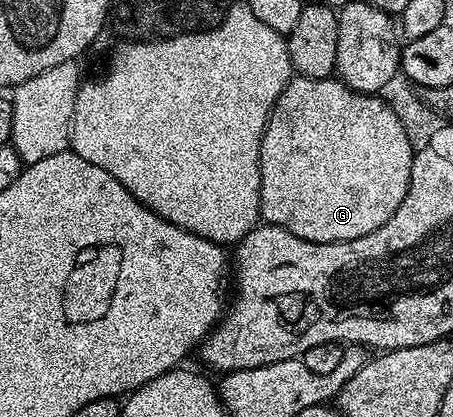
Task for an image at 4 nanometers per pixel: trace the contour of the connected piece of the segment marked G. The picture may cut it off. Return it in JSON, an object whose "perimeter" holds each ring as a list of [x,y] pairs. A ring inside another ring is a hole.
{"perimeter":[[[296,75],[281,90],[281,99],[277,105],[272,107],[261,138],[261,146],[259,147],[260,217],[266,223],[275,224],[278,228],[284,228],[297,234],[297,238],[305,238],[309,242],[317,242],[318,244],[339,244],[343,240],[352,240],[353,238],[361,238],[365,234],[373,234],[373,230],[385,226],[385,222],[389,222],[389,218],[393,218],[397,206],[401,206],[411,185],[411,167],[415,161],[415,154],[416,151],[410,146],[409,136],[401,119],[397,118],[390,106],[378,94],[363,95],[355,92],[338,78],[314,80],[308,76]]]}

